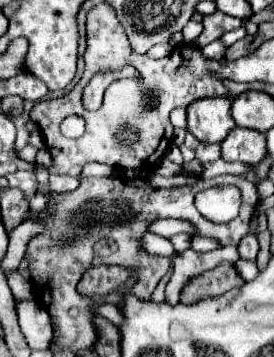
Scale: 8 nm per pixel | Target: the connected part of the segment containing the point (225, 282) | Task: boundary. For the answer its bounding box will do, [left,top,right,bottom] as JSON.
[179,262,245,304]

